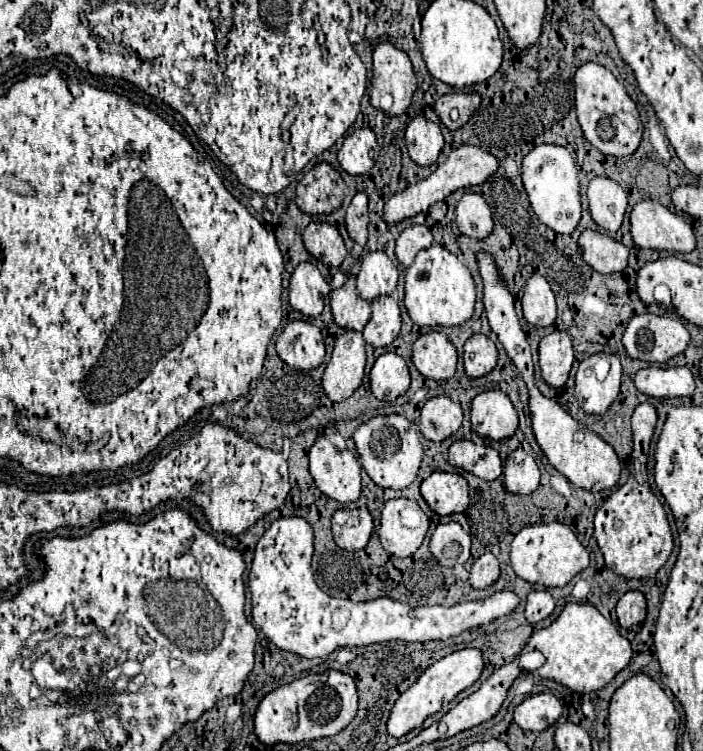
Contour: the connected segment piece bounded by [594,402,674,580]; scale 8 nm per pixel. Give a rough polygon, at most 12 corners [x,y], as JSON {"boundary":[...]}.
{"boundary":[[654,404],[632,414],[636,472],[596,512],[606,568],[652,578],[674,542],[648,484]]}

